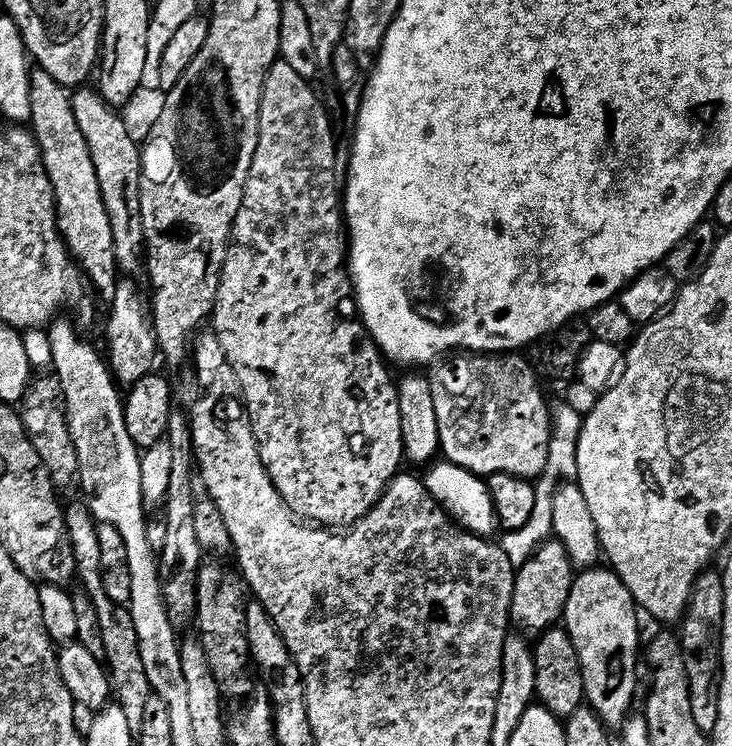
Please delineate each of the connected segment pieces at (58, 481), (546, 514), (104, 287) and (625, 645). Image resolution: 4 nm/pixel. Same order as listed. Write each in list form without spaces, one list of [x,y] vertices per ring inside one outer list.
[[[37,375],[29,383],[26,394],[18,405],[18,411],[26,434],[34,446],[34,450],[38,450],[38,458],[42,458],[52,483],[60,490],[70,487],[71,484],[75,485],[80,474],[78,450],[74,446],[74,438],[68,429],[68,411],[64,391],[55,375]]]
[[[560,402],[560,405],[551,409],[552,413],[552,437],[548,443],[548,465],[543,476],[535,481],[536,501],[534,502],[534,514],[530,514],[526,526],[522,526],[522,530],[514,530],[513,532],[504,532],[499,545],[506,554],[506,558],[510,558],[510,562],[514,565],[525,564],[525,562],[544,545],[552,536],[552,527],[554,526],[554,494],[556,489],[560,487],[562,482],[572,482],[576,480],[576,471],[578,470],[578,462],[576,461],[576,447],[578,446],[578,438],[582,434],[582,426],[584,425],[584,417],[579,416],[571,406],[566,402]]]
[[[38,66],[33,67],[30,78],[30,114],[30,131],[38,142],[46,174],[54,186],[56,224],[60,227],[60,236],[72,259],[80,265],[87,283],[96,287],[104,302],[111,302],[118,283],[114,235],[102,190],[99,189],[94,161],[90,158],[90,146],[86,146],[86,138],[82,138],[82,130],[78,130],[69,89],[54,82],[54,78]]]
[[[607,567],[589,568],[581,571],[573,579],[562,624],[580,659],[587,707],[593,708],[601,724],[612,730],[619,729],[633,711],[632,695],[636,692],[636,655],[639,652],[641,655],[642,652],[640,620],[636,617],[636,612],[638,613],[636,599],[630,594],[628,587],[620,581],[620,577]]]

